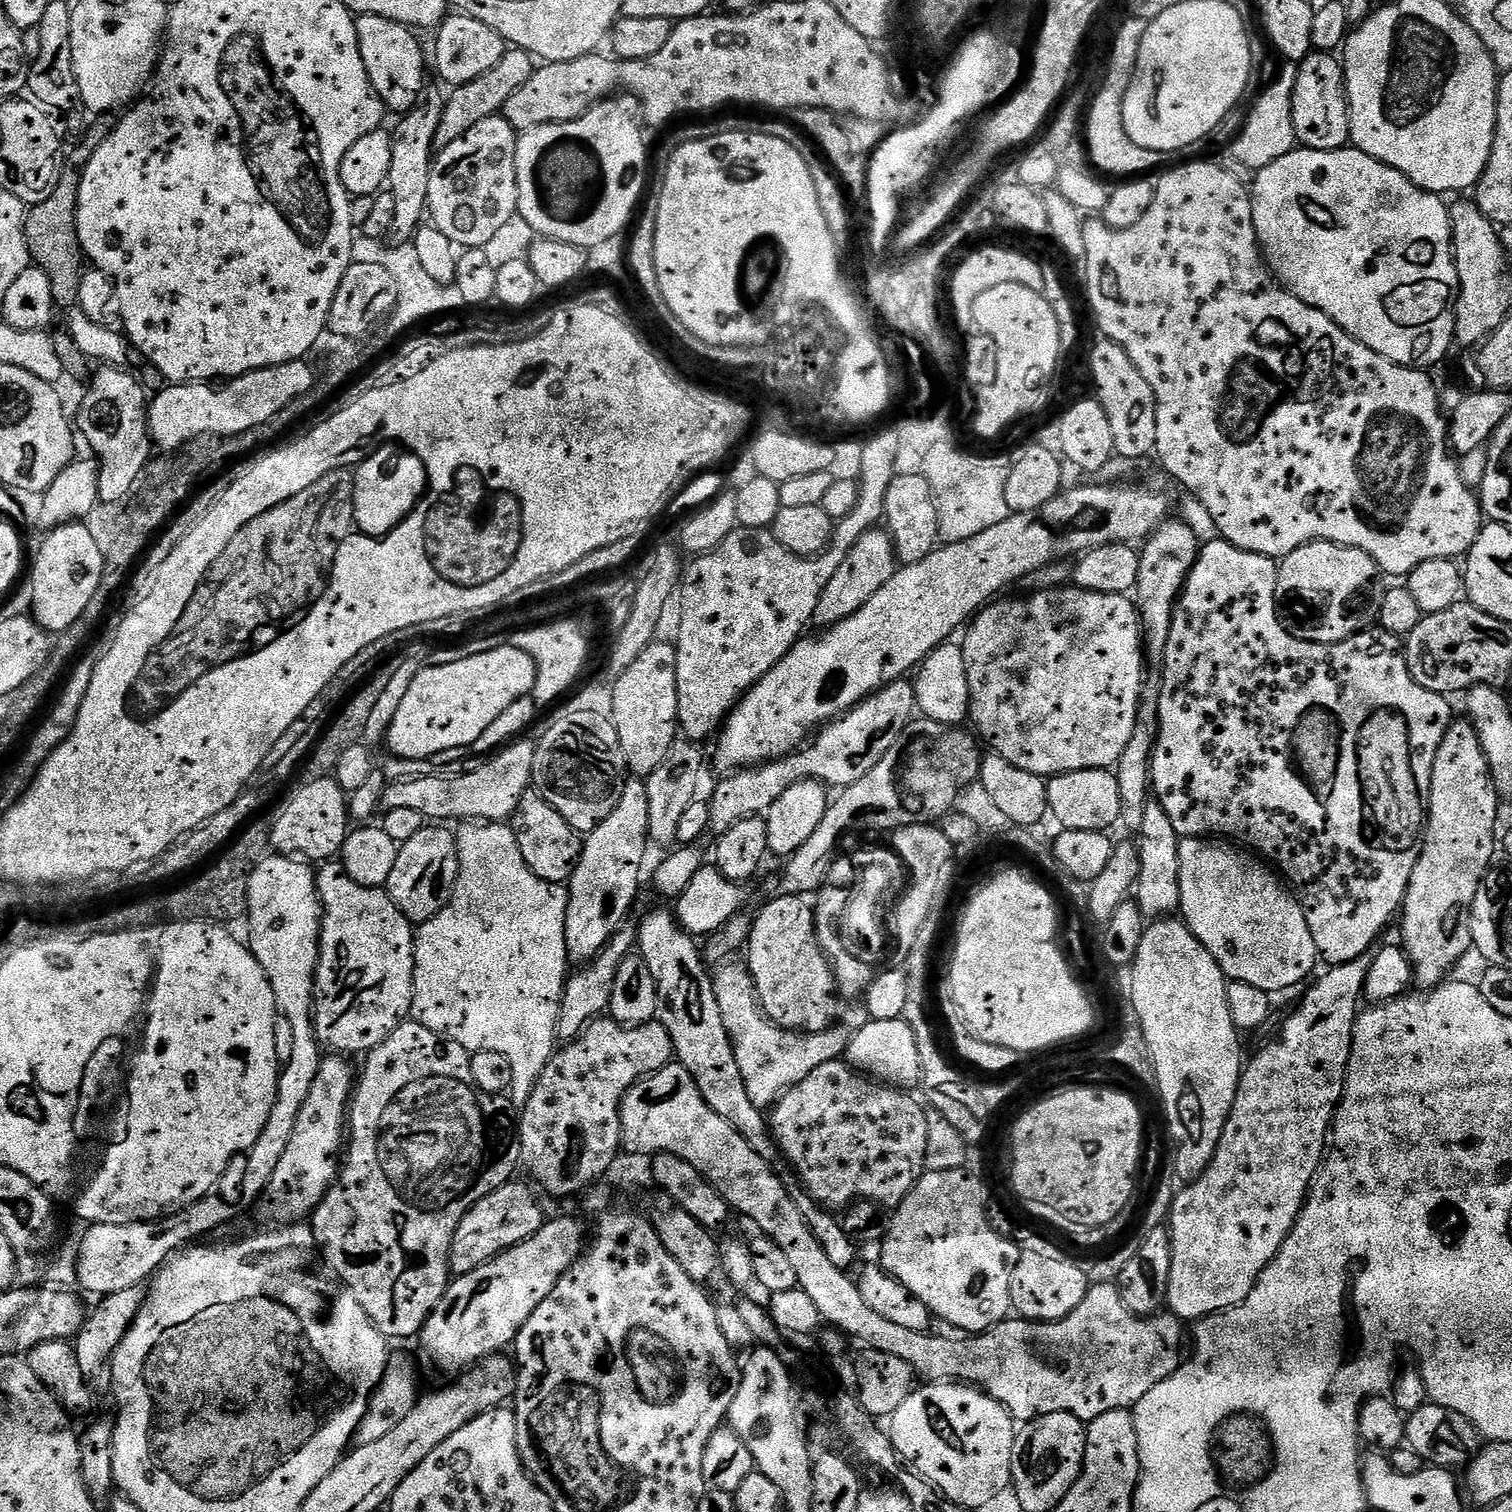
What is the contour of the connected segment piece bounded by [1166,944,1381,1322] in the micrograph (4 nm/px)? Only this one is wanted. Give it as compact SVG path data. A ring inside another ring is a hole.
M1372 945L1358 958L1329 967L1294 1012L1285 1018L1280 1037L1270 1041L1249 1064L1247 1061L1243 1065L1234 1106L1214 1158L1201 1176L1177 1191L1171 1208L1172 1261L1166 1304L1171 1315L1181 1321L1195 1322L1215 1312L1238 1307L1250 1290L1254 1290L1258 1278L1278 1255L1295 1226L1312 1181L1324 1162L1336 1107L1344 1098L1352 1035L1362 1006L1360 1000L1363 1001L1365 980L1380 949L1379 945Z

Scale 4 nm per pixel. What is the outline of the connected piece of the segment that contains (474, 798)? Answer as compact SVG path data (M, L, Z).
M524 739L509 743L492 756L497 755L493 760L478 765L473 772L468 772L465 776L433 774L389 783L382 797L383 807L387 810L418 810L418 814L432 822L507 821L515 814L522 794L529 791L532 784L536 744Z

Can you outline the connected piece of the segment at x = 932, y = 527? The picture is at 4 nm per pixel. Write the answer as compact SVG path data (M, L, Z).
M901 471L890 482L890 490L886 490L884 503L884 520L886 531L892 538L896 548L896 559L901 565L922 562L938 546L940 527L938 526L938 510L934 506L934 494L930 490L930 482L919 471Z

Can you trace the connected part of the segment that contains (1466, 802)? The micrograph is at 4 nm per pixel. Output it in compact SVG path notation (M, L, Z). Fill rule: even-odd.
M1456 718L1448 725L1448 730L1442 740L1442 746L1438 748L1438 754L1434 758L1434 770L1432 771L1432 785L1430 786L1430 794L1428 795L1428 827L1424 834L1424 847L1420 849L1420 857L1414 866L1414 874L1410 874L1410 886L1408 892L1404 896L1402 905L1402 920L1404 916L1404 940L1402 939L1402 947L1408 953L1409 960L1414 965L1414 984L1417 989L1431 990L1439 988L1445 983L1448 971L1451 970L1452 964L1456 964L1464 955L1467 954L1468 948L1473 947L1472 942L1472 903L1478 894L1480 884L1488 875L1493 867L1492 855L1495 854L1496 848L1498 852L1498 832L1496 836L1496 815L1500 812L1500 796L1496 781L1492 779L1492 768L1488 764L1488 759L1484 753L1484 747L1478 734L1476 727L1468 718Z

